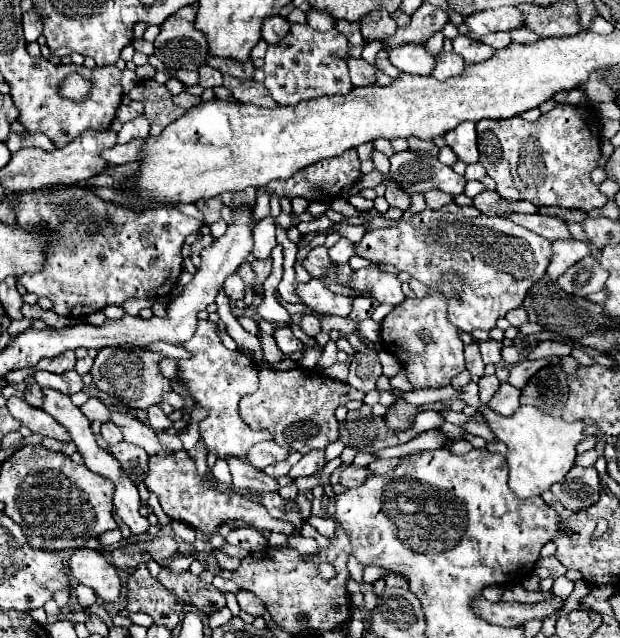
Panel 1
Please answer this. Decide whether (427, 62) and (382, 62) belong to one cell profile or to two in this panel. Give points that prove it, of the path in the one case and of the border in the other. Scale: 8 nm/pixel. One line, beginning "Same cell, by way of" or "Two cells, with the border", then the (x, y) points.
Two cells, with the border (388, 50), (389, 61), (401, 73)

